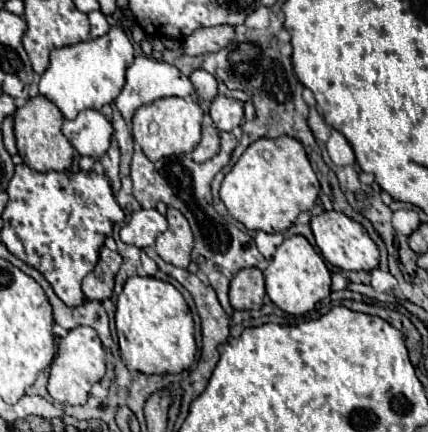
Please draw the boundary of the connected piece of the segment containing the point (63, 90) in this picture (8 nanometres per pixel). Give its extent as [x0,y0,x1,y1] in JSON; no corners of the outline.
[39,25,135,119]

